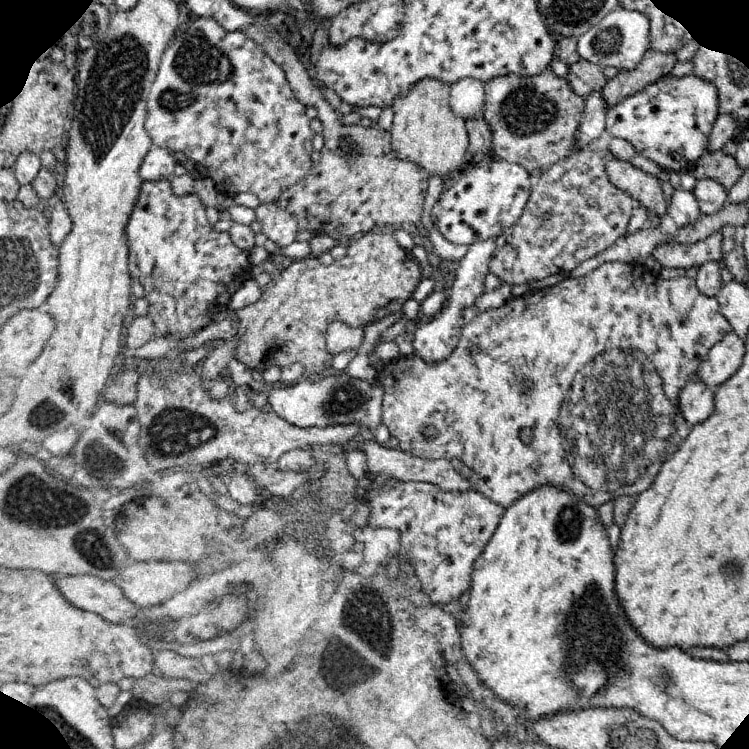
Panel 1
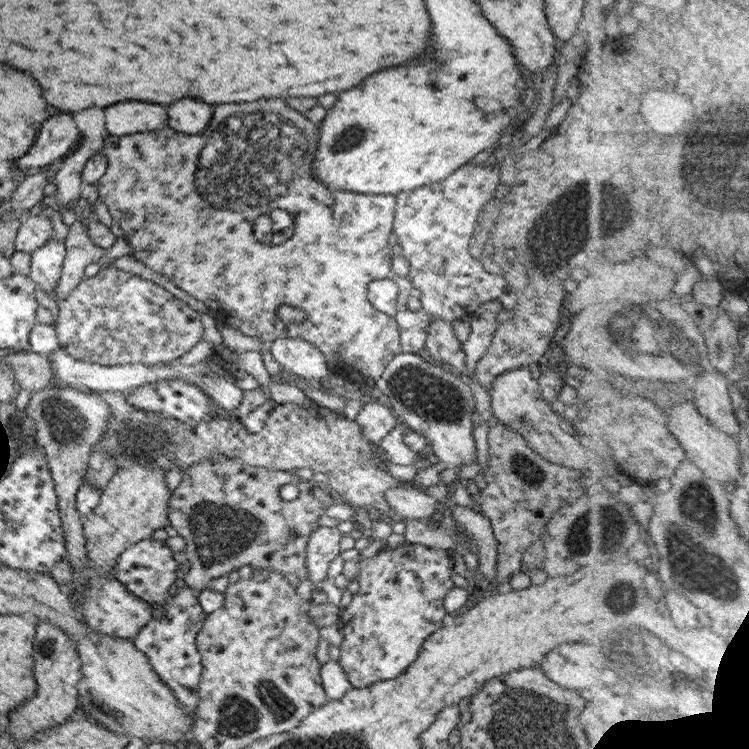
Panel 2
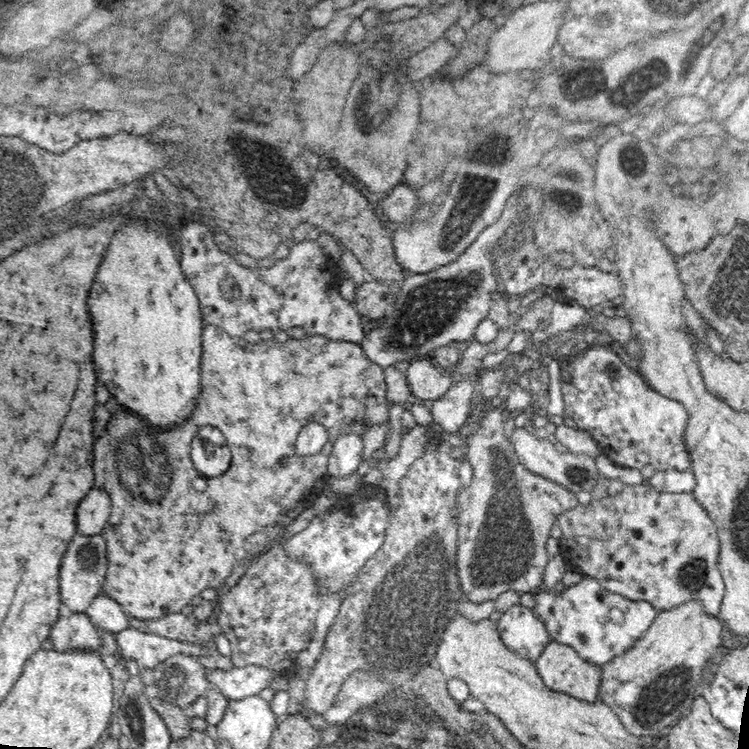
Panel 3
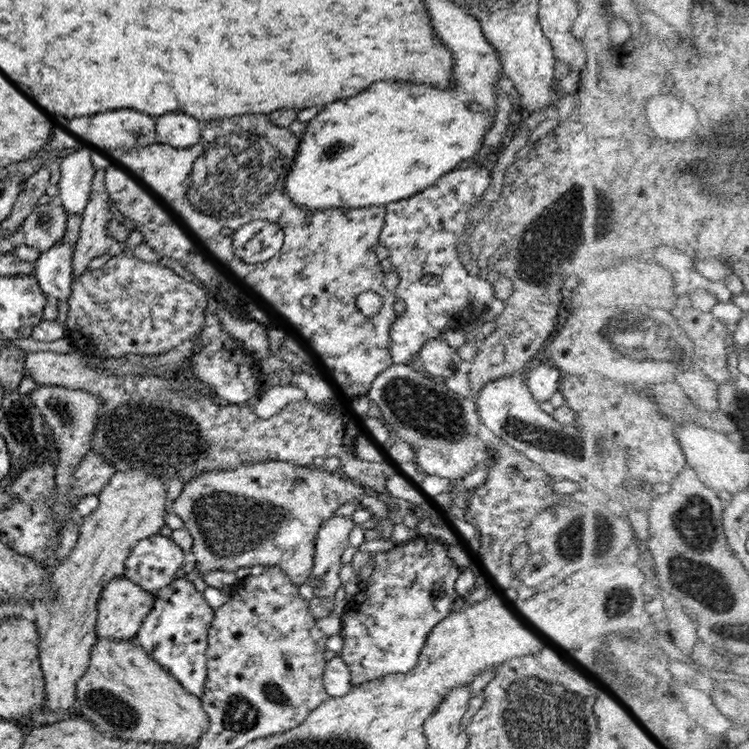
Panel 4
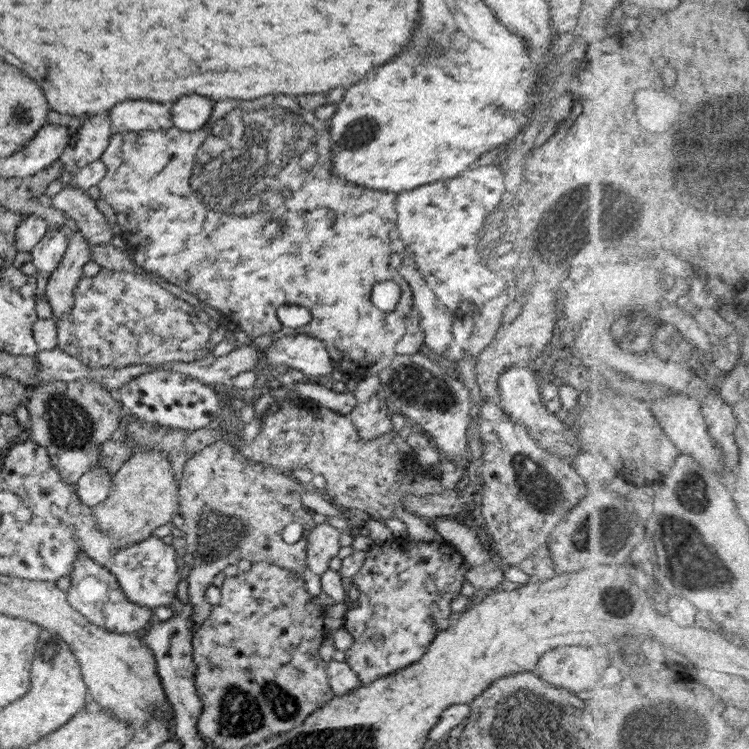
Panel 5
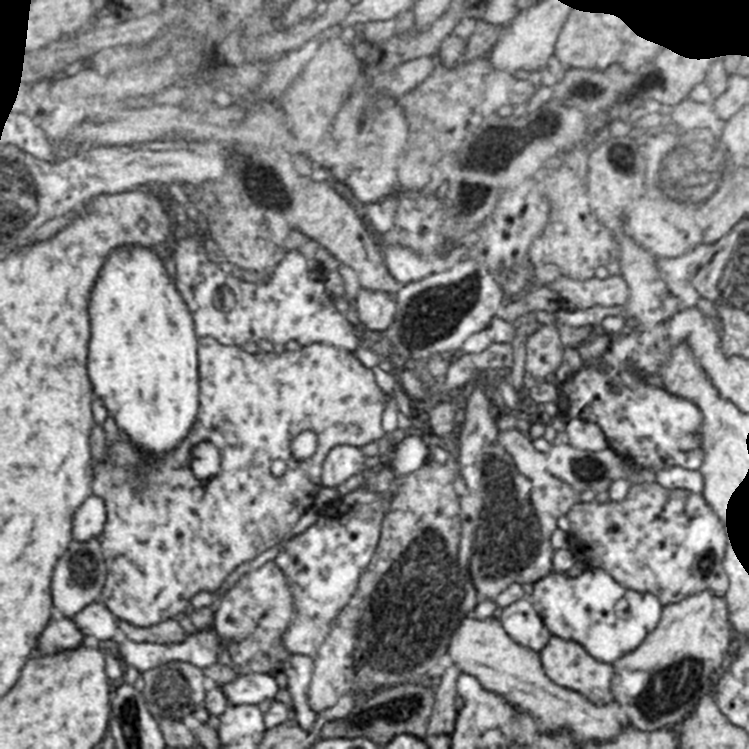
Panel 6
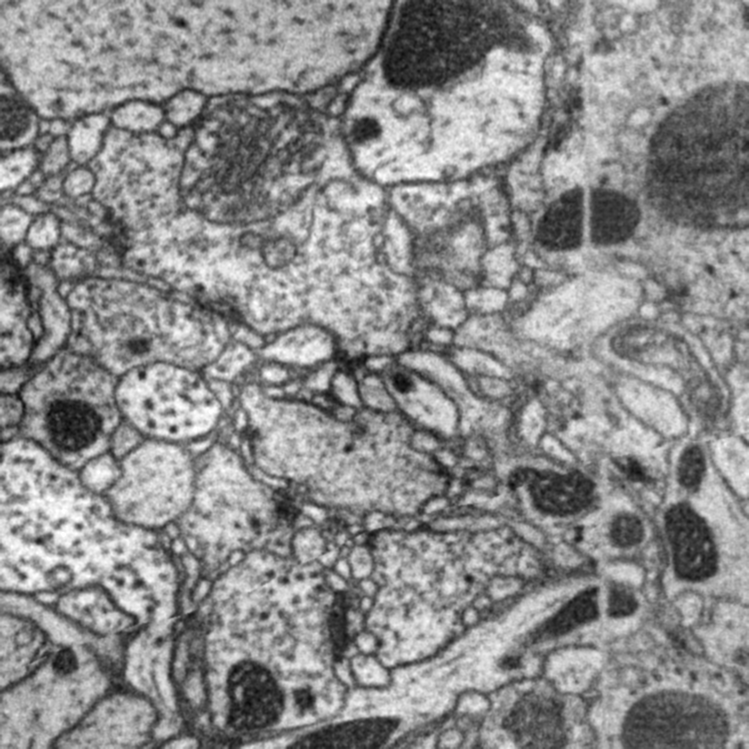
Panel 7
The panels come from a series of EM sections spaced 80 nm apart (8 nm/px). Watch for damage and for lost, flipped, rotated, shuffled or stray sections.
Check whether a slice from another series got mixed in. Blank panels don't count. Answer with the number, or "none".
none

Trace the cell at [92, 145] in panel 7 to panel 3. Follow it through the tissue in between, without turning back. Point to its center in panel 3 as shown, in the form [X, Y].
[150, 651]

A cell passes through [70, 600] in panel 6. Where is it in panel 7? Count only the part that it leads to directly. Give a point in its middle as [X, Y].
[134, 117]

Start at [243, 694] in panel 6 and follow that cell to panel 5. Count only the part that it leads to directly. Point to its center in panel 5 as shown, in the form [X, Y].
[46, 255]

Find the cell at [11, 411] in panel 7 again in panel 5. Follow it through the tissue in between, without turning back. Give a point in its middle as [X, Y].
[8, 394]

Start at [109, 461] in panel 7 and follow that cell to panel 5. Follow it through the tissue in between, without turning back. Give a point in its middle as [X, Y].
[93, 487]

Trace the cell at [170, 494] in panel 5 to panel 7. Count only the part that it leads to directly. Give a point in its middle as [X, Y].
[156, 484]

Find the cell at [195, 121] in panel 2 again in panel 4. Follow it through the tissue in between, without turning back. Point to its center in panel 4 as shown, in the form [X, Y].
[177, 131]

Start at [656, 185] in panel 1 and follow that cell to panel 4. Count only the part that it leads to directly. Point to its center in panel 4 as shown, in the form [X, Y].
[93, 241]

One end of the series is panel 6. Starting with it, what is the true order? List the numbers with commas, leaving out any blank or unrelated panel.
6, 3, 4, 2, 5, 1, 7

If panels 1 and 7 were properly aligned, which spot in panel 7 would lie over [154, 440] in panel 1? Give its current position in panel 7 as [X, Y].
[573, 501]

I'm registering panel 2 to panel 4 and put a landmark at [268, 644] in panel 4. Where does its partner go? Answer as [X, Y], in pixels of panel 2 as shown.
[262, 650]

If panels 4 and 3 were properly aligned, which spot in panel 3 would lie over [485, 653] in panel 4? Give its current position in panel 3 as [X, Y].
[679, 331]

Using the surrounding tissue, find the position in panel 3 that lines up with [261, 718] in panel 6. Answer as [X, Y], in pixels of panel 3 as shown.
[267, 711]

